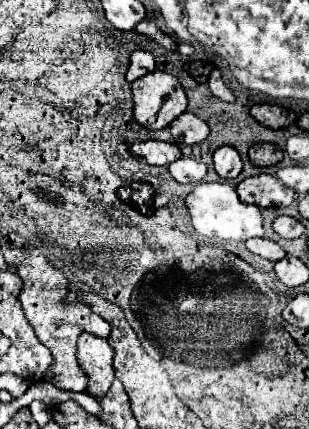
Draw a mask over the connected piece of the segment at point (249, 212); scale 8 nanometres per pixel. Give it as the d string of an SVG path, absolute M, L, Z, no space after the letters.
M227 181L199 183L185 197L185 207L189 209L189 219L191 219L193 229L203 237L217 237L223 241L245 241L251 237L263 237L261 209L241 203L237 197L235 185Z

